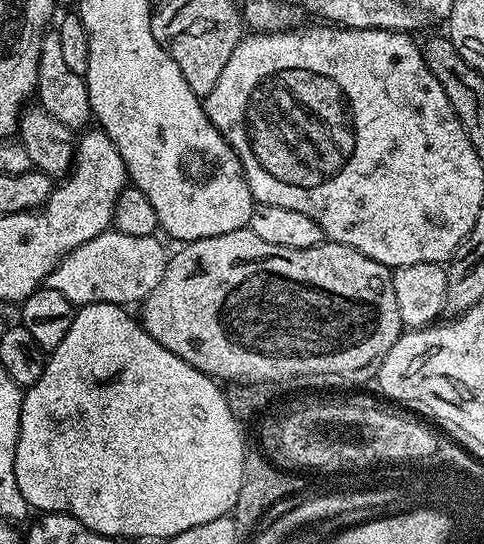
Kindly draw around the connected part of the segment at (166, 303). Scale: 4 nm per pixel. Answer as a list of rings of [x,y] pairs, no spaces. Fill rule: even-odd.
[[[249,226],[240,230],[232,230],[228,234],[216,234],[212,238],[200,238],[183,243],[178,253],[169,257],[164,278],[156,282],[156,290],[146,295],[141,301],[142,316],[140,323],[142,329],[151,336],[164,350],[179,356],[196,370],[215,381],[237,382],[238,384],[273,383],[281,385],[281,380],[294,380],[297,376],[335,376],[346,384],[366,384],[375,379],[376,369],[383,358],[392,350],[404,331],[400,318],[400,306],[396,306],[396,290],[394,289],[394,273],[384,267],[380,262],[360,254],[354,248],[333,242],[323,242],[312,246],[308,250],[288,250],[288,246],[272,246],[272,242],[264,242],[252,234]],[[238,300],[242,300],[242,320],[238,320]]]

